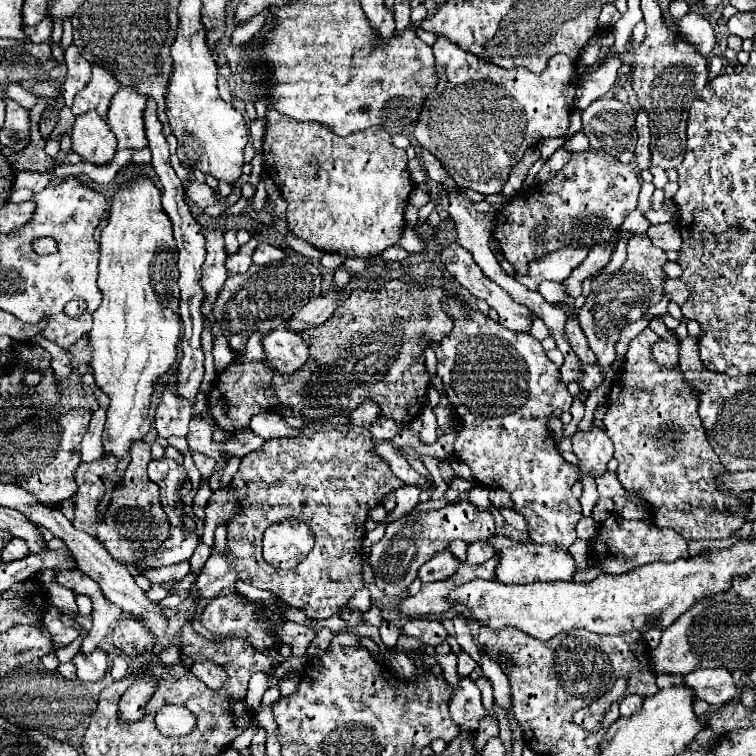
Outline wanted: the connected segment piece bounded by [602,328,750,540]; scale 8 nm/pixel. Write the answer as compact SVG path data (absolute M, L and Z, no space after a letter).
M644 328L630 342L624 368L612 380L608 410L602 422L610 440L614 442L618 480L628 494L644 498L654 508L652 518L660 528L672 528L686 540L736 536L750 514L750 504L744 502L744 494L728 494L716 486L716 478L720 478L720 474L724 474L726 470L706 440L706 430L698 416L700 394L696 394L696 390L692 390L688 382L684 382L678 366L664 370L664 366L656 366L656 362L652 362L652 346L656 338L658 334L652 328Z

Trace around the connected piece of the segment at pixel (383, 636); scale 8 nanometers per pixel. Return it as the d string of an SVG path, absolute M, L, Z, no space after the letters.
M382 622L382 626L380 626L380 640L382 640L384 646L394 648L400 634L402 632L400 632L400 628L394 622Z

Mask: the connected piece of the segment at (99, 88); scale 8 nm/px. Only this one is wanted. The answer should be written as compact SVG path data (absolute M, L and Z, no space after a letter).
M92 66L92 78L84 90L80 90L72 104L72 114L80 116L88 110L96 110L102 118L106 118L106 110L110 106L110 98L118 92L120 84L104 66Z

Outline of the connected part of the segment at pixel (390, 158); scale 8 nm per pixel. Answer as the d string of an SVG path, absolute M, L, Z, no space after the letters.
M264 98L264 102L268 106L262 146L264 162L268 166L266 174L274 180L284 200L288 202L286 220L290 232L324 252L346 250L346 256L356 258L380 256L388 246L394 246L404 230L404 206L414 184L406 170L406 152L392 144L392 136L381 126L351 133L346 137L336 136L328 130L328 126L320 126L320 122L284 118L284 114L268 104L268 98Z

